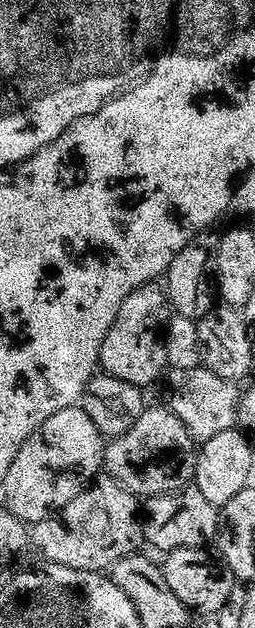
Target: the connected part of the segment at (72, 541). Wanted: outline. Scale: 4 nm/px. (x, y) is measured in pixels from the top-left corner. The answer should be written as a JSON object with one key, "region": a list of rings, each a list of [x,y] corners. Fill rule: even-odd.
{"region":[[[109,476],[95,478],[75,498],[68,500],[68,504],[64,504],[64,508],[57,514],[51,514],[49,518],[33,523],[32,526],[32,546],[43,554],[46,562],[64,564],[77,570],[105,571],[116,560],[135,553],[143,542],[139,499]]]}

